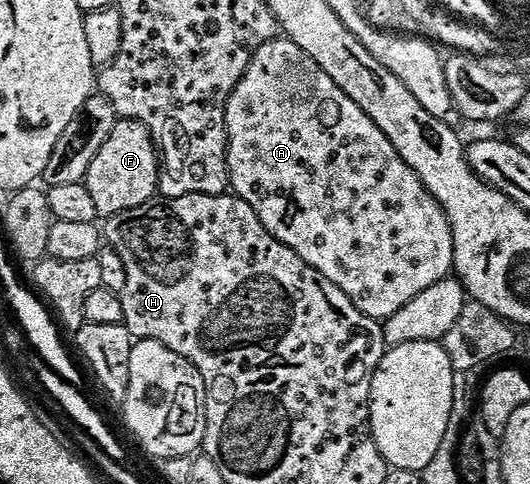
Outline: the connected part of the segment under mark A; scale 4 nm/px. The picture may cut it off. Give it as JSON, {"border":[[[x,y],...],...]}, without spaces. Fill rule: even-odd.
{"border":[[[277,38],[266,42],[254,54],[242,82],[230,94],[230,102],[226,106],[226,126],[228,127],[228,179],[230,188],[235,195],[246,201],[258,214],[262,226],[270,235],[280,240],[289,248],[294,250],[309,264],[315,272],[320,272],[330,282],[334,282],[342,289],[362,314],[378,321],[389,320],[406,302],[414,302],[422,290],[430,290],[438,282],[449,279],[454,272],[454,234],[452,226],[448,221],[448,215],[444,208],[436,201],[434,194],[426,190],[426,186],[418,178],[418,174],[410,166],[406,166],[404,159],[394,150],[390,138],[382,134],[382,130],[355,104],[344,91],[341,90],[293,40]]]}

